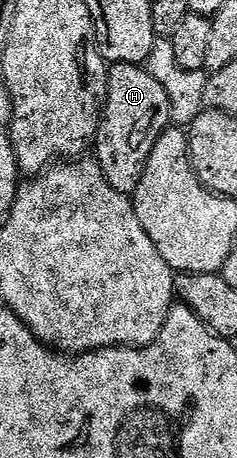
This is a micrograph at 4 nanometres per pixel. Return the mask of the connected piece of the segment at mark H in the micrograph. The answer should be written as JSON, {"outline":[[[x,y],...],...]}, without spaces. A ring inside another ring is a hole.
{"outline":[[[116,63],[108,70],[107,73],[107,106],[103,108],[103,122],[99,125],[99,133],[97,136],[97,142],[94,144],[93,151],[97,156],[97,162],[99,168],[105,173],[105,177],[109,181],[109,185],[113,185],[113,189],[117,189],[117,193],[131,197],[134,196],[137,185],[141,181],[141,177],[144,175],[143,170],[147,164],[147,158],[149,153],[153,153],[153,145],[157,145],[157,141],[161,137],[161,133],[167,130],[169,124],[172,122],[170,111],[170,99],[166,95],[165,89],[160,85],[157,80],[154,79],[148,72],[146,66],[136,65],[134,63]]]}

